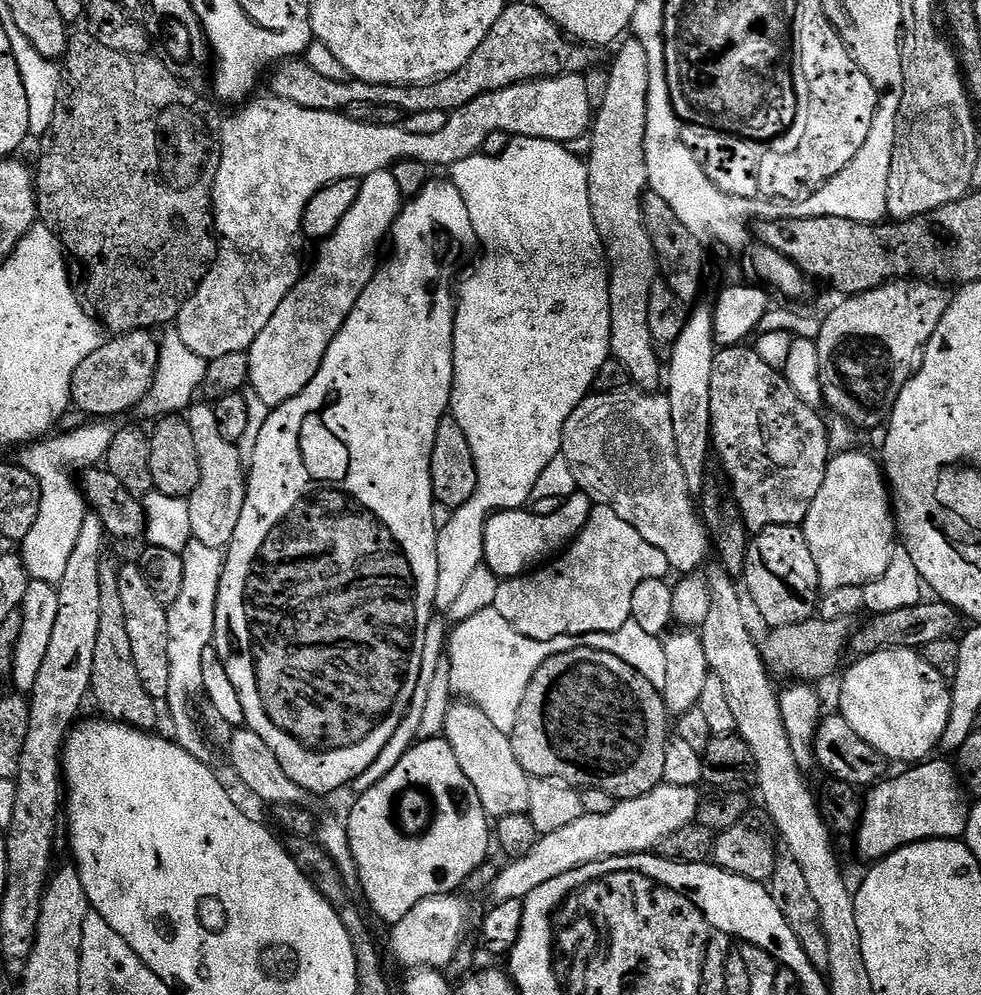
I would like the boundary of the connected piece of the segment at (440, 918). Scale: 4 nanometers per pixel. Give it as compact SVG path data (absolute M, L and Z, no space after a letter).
M459 895L426 898L406 914L397 924L391 925L392 948L413 969L434 968L444 970L451 965L456 951L461 948L464 927L468 924L468 908L459 900Z

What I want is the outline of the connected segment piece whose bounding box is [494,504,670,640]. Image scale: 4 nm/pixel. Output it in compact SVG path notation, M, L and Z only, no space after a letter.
M596 504L584 529L559 558L523 576L501 579L494 607L518 634L535 640L613 632L630 623L634 590L642 582L665 579L669 572L666 554L658 546L650 546L610 506Z

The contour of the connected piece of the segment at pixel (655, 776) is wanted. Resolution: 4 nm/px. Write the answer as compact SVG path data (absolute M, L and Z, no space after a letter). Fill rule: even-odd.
M575 648L562 654L554 654L550 658L546 658L546 662L542 662L542 666L538 666L538 674L534 674L534 678L526 690L526 698L522 698L522 706L518 710L518 722L510 733L510 739L514 758L518 758L522 770L528 773L529 777L562 778L577 790L586 788L606 790L610 795L616 797L617 801L622 801L642 798L646 794L650 794L650 790L654 790L659 784L664 783L666 742L669 735L670 713L664 704L661 689L650 686L650 682L646 682L646 678L642 678L642 674L638 670L634 670L634 666L622 662L622 658L614 658L614 654L606 654L602 650L593 648Z

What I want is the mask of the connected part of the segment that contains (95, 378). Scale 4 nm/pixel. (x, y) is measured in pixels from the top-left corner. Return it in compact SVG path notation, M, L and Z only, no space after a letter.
M151 331L125 332L109 339L78 370L72 379L72 404L85 417L112 418L131 408L139 409L156 382L156 371L160 365L161 341Z

